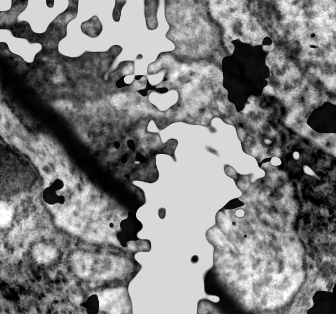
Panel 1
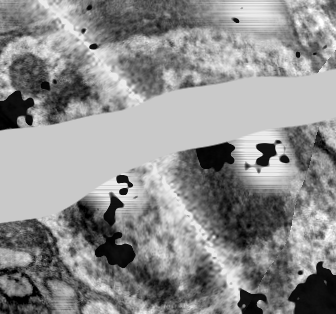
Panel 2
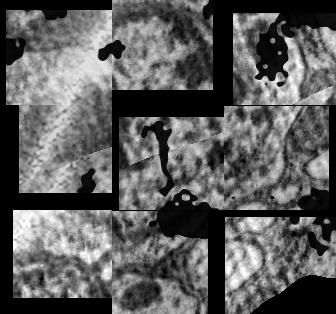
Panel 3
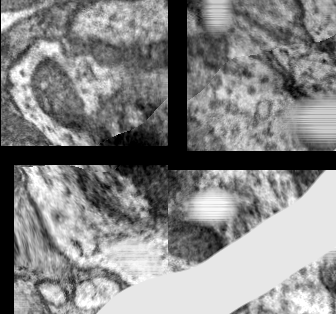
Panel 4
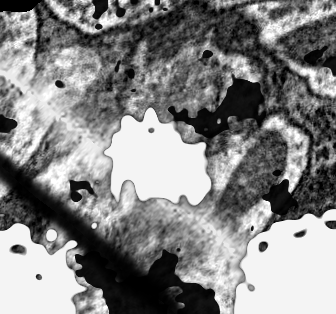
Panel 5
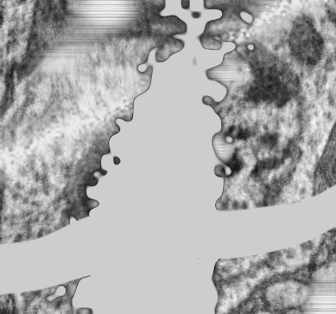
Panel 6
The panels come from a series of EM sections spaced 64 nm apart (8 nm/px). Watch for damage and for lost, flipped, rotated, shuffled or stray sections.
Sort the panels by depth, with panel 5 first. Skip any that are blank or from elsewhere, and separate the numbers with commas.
5, 4, 1, 2, 6, 3

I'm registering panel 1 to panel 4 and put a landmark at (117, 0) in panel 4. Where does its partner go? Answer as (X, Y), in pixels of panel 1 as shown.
(48, 48)

